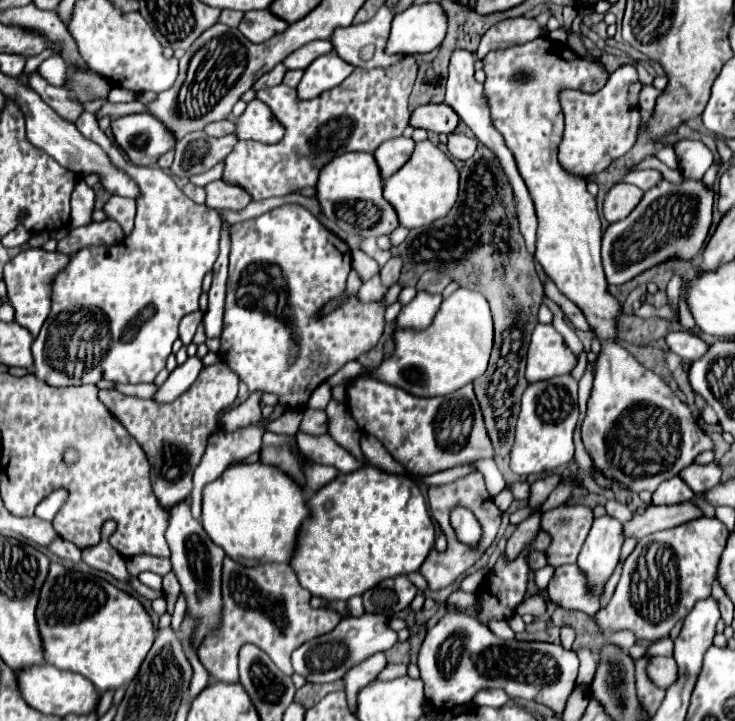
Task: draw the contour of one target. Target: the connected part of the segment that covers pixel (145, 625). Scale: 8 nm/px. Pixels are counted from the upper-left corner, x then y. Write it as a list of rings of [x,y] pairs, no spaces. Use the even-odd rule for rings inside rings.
[[[50,564],[50,574],[40,590],[36,618],[40,626],[46,662],[60,670],[70,670],[86,676],[102,694],[130,684],[136,678],[144,656],[156,640],[156,628],[152,624],[152,618],[138,598],[134,598],[128,592],[122,592],[104,578],[84,572],[72,572],[62,564]]]

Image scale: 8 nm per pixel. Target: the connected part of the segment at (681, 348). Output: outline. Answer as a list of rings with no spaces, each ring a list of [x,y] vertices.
[[[684,330],[668,332],[666,344],[674,354],[678,354],[686,362],[696,362],[700,356],[704,356],[704,352],[708,352],[708,342],[704,342],[700,336],[684,332]]]

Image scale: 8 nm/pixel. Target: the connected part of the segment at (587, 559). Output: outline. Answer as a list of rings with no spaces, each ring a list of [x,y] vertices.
[[[610,516],[596,518],[580,550],[578,566],[586,576],[588,592],[598,596],[612,576],[622,548],[622,524]]]

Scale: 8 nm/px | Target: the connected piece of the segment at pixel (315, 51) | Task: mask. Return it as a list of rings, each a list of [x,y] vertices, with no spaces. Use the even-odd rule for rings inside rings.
[[[314,40],[314,42],[310,42],[308,46],[302,46],[302,48],[298,48],[296,52],[292,52],[292,54],[288,54],[288,58],[284,58],[284,66],[286,68],[306,68],[308,64],[312,64],[312,60],[316,60],[318,56],[322,56],[322,54],[326,54],[326,52],[330,52],[332,50],[332,42],[330,40]]]

